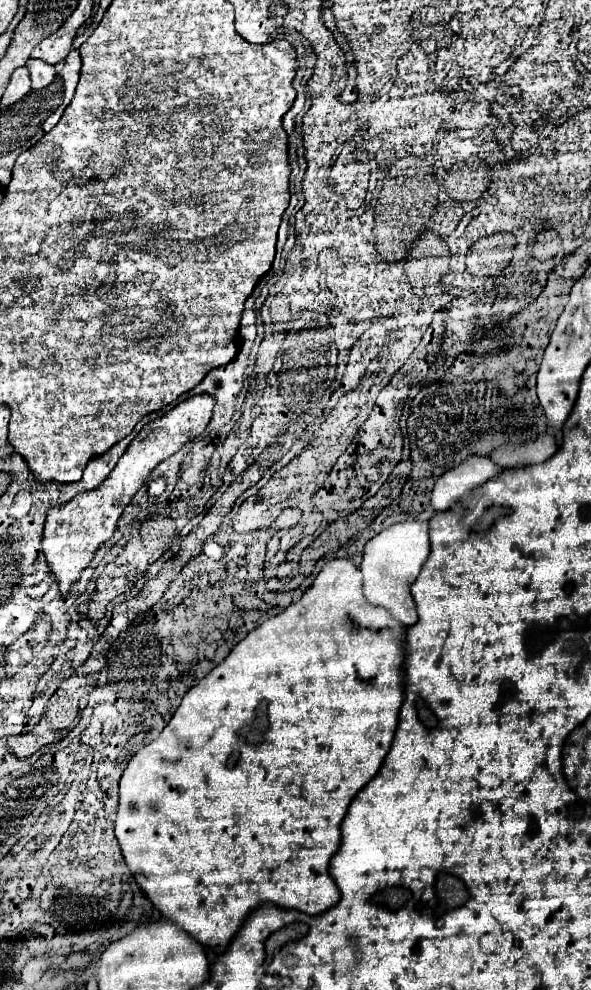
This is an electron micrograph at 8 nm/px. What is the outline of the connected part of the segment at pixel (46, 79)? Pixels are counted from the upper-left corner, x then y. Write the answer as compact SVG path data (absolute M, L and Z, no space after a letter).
M29 60L27 62L29 72L31 72L31 80L33 80L33 90L43 90L45 86L49 86L55 78L55 66L45 64L41 60Z

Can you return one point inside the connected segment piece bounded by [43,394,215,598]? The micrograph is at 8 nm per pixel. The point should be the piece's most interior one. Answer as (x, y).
(74, 531)

